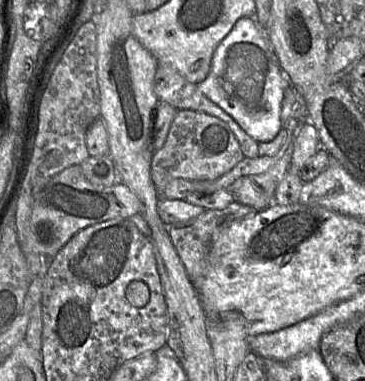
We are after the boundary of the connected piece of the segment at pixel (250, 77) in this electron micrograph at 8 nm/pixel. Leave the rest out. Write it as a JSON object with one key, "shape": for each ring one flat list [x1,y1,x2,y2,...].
{"shape":[[242,17,217,46,210,72,198,87,254,140,265,143,272,141,282,129,282,102,290,85,267,33,257,21]]}

